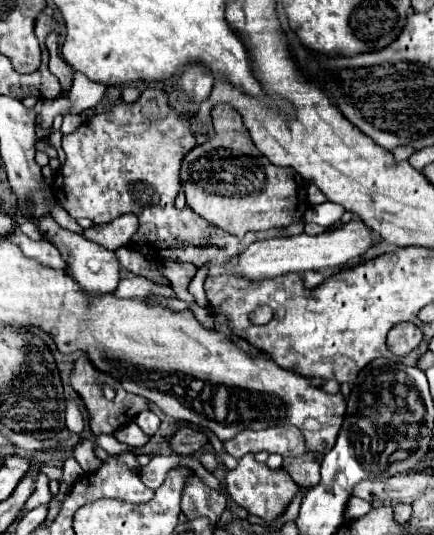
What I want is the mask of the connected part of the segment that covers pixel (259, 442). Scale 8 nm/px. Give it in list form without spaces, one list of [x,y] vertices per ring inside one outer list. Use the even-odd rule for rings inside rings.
[[[291,425],[281,427],[267,427],[261,431],[241,431],[233,439],[225,441],[225,451],[233,457],[243,457],[245,453],[279,453],[283,457],[295,457],[305,453],[305,441],[299,429]]]

